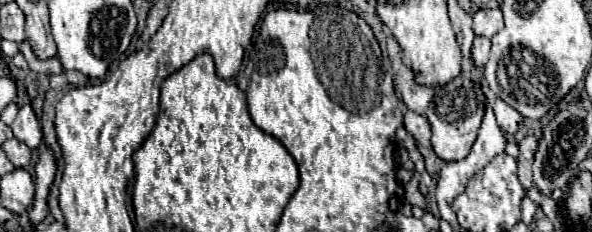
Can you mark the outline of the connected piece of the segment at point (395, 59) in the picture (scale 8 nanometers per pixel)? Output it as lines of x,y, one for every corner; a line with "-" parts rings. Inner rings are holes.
388,36
388,56
390,56
392,68
396,74
396,78
394,78
396,92
400,92
408,110
412,110
416,114
424,114
426,106
430,104
430,100
434,96
434,88
422,86
414,80
416,72
402,62
402,50
400,50
400,44
396,42
394,36

